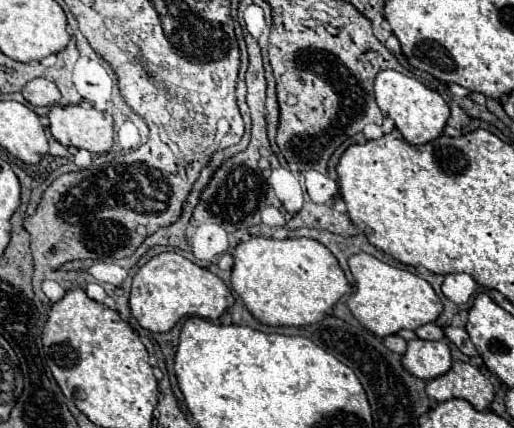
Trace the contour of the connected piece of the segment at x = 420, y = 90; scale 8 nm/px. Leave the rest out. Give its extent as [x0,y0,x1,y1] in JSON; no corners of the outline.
[373,69,449,145]

